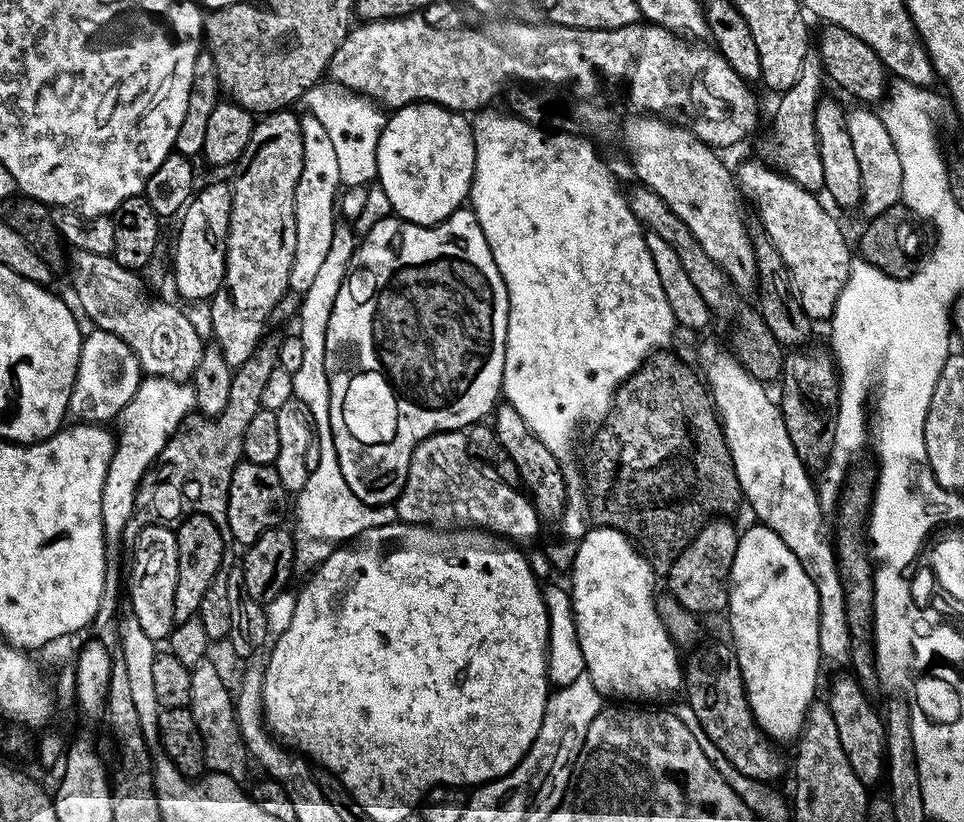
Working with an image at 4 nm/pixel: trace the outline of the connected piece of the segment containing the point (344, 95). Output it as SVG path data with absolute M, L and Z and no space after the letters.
M324 80L306 90L293 104L300 114L309 114L325 127L337 156L338 176L343 187L365 187L376 180L377 146L387 115L373 101L359 96L333 80Z

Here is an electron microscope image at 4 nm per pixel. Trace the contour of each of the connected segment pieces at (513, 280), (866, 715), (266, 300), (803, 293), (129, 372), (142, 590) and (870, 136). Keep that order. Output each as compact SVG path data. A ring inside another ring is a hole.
M481 110L470 120L476 151L470 207L482 226L482 234L486 234L490 254L494 254L498 274L502 274L502 282L508 291L508 333L502 396L508 404L514 406L514 410L518 410L518 414L522 414L522 420L526 422L526 426L530 426L534 435L546 442L546 450L550 450L560 461L568 462L572 456L572 443L576 440L576 427L591 418L592 408L597 412L597 417L607 416L617 388L629 380L653 352L667 349L671 345L668 343L671 342L672 335L678 332L678 325L670 310L670 302L666 302L666 290L662 290L658 270L654 270L654 258L650 258L641 222L630 210L627 195L623 191L620 193L607 162L596 153L599 152L597 145L574 134L546 132L543 128L535 128L504 110L492 111Z
M855 675L840 676L828 688L828 697L826 703L830 714L834 714L834 722L838 725L838 739L842 741L842 750L846 750L846 759L850 761L850 767L854 774L858 774L858 782L866 786L873 786L885 779L886 776L886 753L884 751L884 722L881 713L876 712L874 705L868 701L869 693L861 688L860 681Z
M285 110L282 112L269 112L263 118L255 121L252 133L250 134L250 142L246 142L246 150L242 150L240 159L235 165L236 177L230 180L232 189L232 201L230 202L230 226L226 234L226 250L224 251L224 277L222 278L222 286L212 296L208 312L208 320L212 323L212 336L215 347L222 350L222 358L226 358L226 362L234 370L242 366L242 362L246 362L246 358L250 358L250 354L254 354L254 350L259 346L260 341L266 335L268 325L268 315L278 304L278 300L282 298L285 292L289 291L288 279L290 278L290 270L294 266L294 242L296 241L296 187L298 186L298 178L302 178L302 158L304 151L302 150L302 130L300 129L300 116L295 111Z
M763 159L744 160L735 169L737 185L745 197L756 203L763 235L782 254L788 267L792 287L804 313L813 322L831 317L836 299L840 296L848 275L852 272L854 252L848 249L848 240L840 224L820 205L820 196L807 192L789 176L783 176Z
M92 330L89 336L87 333L83 337L80 345L80 361L68 403L71 419L76 422L108 422L104 420L110 419L111 416L112 419L119 417L120 411L128 405L130 398L134 398L141 379L142 369L134 350L130 350L130 346L126 346L126 342L122 342L122 338L114 334Z
M148 525L131 545L132 574L128 578L128 600L132 603L130 615L142 626L144 633L154 641L169 639L174 618L174 589L178 586L178 542L176 533L166 525Z
M856 106L848 112L848 129L850 142L854 145L854 155L858 158L858 167L862 170L862 186L864 199L862 212L871 218L882 214L882 210L890 210L890 206L901 203L906 190L902 186L902 161L898 159L898 150L894 150L894 142L890 138L890 130L880 120L879 115L871 107Z

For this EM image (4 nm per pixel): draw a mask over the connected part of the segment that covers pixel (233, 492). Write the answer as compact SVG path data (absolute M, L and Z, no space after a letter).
M241 459L240 465L232 472L228 505L226 506L226 532L240 543L240 546L253 544L266 530L279 528L285 523L284 515L290 512L290 493L282 486L275 467Z

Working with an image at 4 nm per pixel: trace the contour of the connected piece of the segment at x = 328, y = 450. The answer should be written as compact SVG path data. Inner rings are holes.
M337 219L334 226L334 238L330 238L330 251L322 261L314 277L310 290L302 294L301 308L298 315L298 334L302 338L302 363L299 370L292 373L292 395L301 400L308 408L308 419L314 429L314 463L311 465L306 486L295 493L294 516L296 512L297 573L311 573L337 548L355 541L357 536L366 530L377 528L383 524L395 524L398 517L392 504L367 504L346 486L346 478L342 478L342 470L338 466L338 454L334 450L334 434L330 426L330 382L326 374L326 326L330 322L330 314L334 310L334 298L338 298L338 290L342 290L342 282L347 278L352 267L352 255L356 252L358 237L353 225Z

